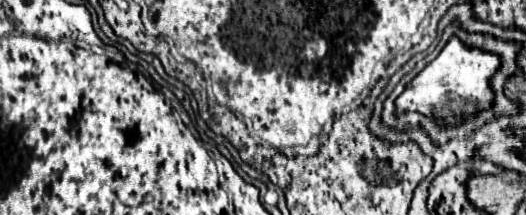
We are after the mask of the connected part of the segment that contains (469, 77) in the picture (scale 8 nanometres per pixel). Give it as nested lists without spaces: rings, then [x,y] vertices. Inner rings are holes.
[[[452,38],[444,50],[432,60],[410,84],[410,88],[404,90],[404,94],[396,100],[398,112],[404,110],[416,110],[420,114],[440,114],[444,112],[446,120],[452,124],[462,114],[474,114],[482,108],[488,108],[492,104],[492,92],[488,88],[490,76],[498,70],[500,60],[494,54],[482,52],[482,50],[470,50],[466,48],[458,38]]]

